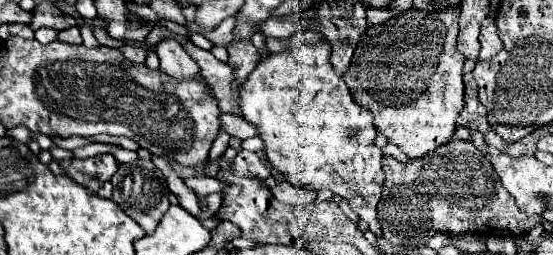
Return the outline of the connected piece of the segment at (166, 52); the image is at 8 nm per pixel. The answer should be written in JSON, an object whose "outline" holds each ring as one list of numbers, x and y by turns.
{"outline":[[166,37,156,45,156,53,160,59,160,71,172,75,176,79,192,79,200,77,200,69,196,61,182,49,182,45,174,37]]}

